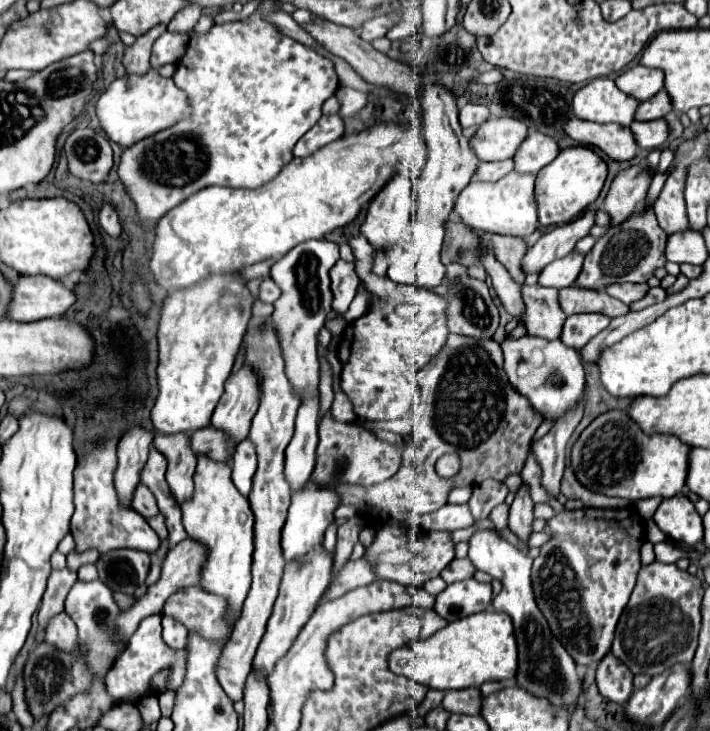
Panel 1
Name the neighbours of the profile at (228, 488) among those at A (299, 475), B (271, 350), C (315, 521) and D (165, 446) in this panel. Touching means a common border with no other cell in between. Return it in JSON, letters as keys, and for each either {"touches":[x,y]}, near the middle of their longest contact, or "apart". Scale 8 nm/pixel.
{"A":"apart","B":{"touches":[251,559]},"C":"apart","D":{"touches":[192,481]}}

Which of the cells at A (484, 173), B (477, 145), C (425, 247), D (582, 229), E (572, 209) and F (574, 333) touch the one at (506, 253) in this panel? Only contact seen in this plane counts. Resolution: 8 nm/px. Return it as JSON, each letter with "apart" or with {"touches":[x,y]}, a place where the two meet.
{"A":"apart","B":"apart","C":"apart","D":{"touches":[522,260]},"E":"apart","F":"apart"}

